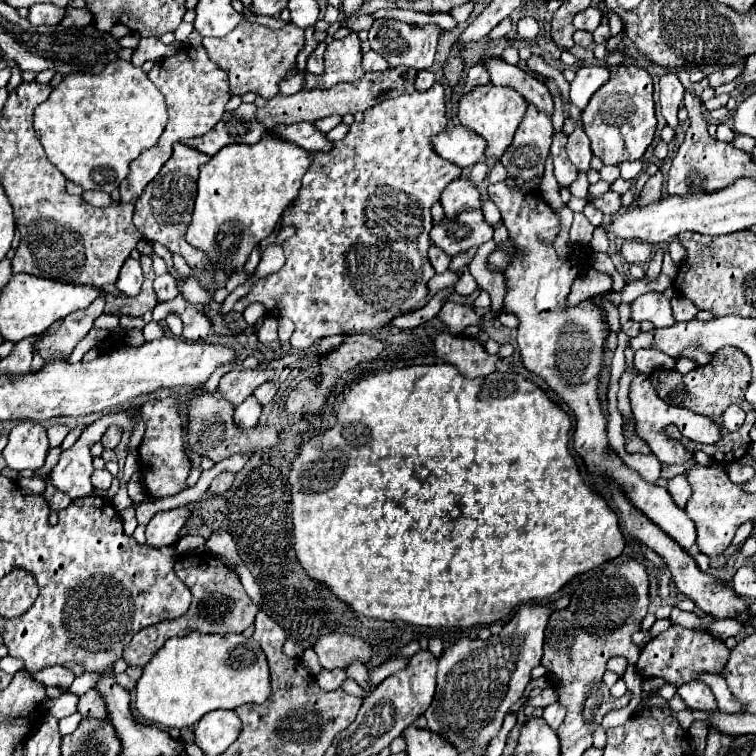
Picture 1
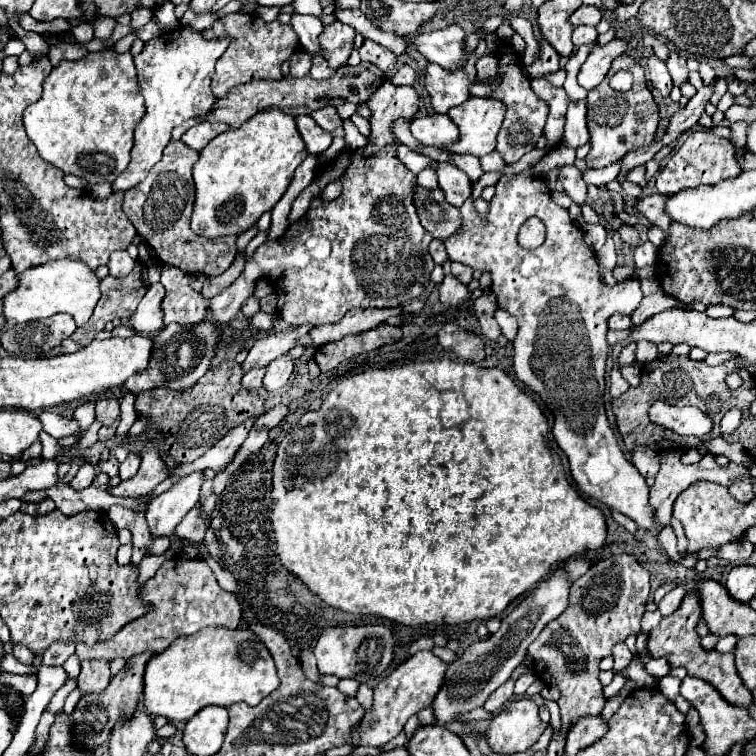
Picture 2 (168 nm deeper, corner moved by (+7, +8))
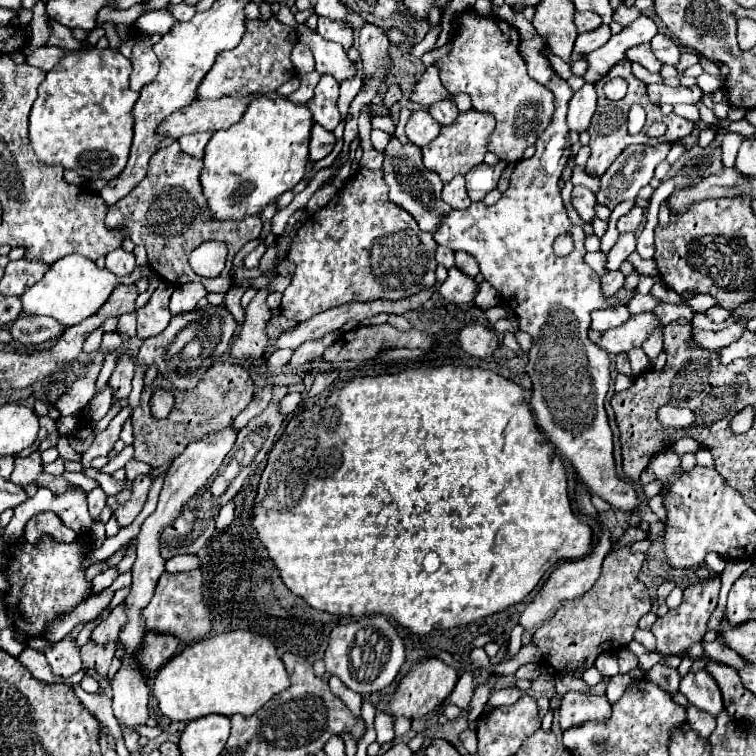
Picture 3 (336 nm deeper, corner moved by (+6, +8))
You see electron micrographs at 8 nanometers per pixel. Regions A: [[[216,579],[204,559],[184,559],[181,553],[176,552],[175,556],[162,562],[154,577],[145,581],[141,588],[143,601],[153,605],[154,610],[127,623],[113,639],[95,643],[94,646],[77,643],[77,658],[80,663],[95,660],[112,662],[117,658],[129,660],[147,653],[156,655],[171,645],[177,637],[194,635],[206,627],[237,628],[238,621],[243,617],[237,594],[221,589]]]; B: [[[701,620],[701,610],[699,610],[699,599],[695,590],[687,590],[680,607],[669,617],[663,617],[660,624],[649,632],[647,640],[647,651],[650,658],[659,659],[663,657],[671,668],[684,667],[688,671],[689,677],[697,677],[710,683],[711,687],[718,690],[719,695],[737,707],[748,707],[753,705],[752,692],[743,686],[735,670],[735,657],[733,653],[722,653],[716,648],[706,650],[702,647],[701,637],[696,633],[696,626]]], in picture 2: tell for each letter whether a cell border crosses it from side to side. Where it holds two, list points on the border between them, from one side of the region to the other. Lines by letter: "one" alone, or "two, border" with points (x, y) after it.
A: one
B: one

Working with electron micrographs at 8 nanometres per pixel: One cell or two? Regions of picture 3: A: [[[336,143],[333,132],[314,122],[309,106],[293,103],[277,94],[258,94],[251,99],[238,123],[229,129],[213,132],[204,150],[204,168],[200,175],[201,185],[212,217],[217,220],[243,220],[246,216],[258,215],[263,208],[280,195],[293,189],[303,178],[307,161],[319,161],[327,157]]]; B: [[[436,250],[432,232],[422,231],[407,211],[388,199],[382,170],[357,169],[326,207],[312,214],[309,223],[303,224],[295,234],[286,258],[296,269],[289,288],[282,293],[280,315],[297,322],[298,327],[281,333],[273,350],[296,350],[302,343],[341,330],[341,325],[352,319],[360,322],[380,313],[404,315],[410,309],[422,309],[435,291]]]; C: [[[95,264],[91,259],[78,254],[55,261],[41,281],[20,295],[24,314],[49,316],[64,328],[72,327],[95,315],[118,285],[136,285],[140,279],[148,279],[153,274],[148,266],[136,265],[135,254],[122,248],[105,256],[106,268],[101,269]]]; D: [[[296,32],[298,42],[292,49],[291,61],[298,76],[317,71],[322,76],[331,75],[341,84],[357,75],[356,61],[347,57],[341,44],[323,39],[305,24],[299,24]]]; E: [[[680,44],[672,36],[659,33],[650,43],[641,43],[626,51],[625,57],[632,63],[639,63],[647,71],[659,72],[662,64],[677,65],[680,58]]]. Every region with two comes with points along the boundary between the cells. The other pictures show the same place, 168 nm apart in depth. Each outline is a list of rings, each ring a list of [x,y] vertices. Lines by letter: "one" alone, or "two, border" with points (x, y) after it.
A: two, border (314, 122), (311, 127), (307, 147), (310, 159)
B: two, border (433, 287), (422, 288), (395, 300), (381, 298), (347, 302), (323, 310), (298, 324)
C: two, border (136, 265), (131, 272), (121, 275), (117, 275), (105, 268)
D: two, border (298, 42), (304, 42), (310, 48), (314, 70)
E: two, border (650, 43), (651, 52), (662, 63)

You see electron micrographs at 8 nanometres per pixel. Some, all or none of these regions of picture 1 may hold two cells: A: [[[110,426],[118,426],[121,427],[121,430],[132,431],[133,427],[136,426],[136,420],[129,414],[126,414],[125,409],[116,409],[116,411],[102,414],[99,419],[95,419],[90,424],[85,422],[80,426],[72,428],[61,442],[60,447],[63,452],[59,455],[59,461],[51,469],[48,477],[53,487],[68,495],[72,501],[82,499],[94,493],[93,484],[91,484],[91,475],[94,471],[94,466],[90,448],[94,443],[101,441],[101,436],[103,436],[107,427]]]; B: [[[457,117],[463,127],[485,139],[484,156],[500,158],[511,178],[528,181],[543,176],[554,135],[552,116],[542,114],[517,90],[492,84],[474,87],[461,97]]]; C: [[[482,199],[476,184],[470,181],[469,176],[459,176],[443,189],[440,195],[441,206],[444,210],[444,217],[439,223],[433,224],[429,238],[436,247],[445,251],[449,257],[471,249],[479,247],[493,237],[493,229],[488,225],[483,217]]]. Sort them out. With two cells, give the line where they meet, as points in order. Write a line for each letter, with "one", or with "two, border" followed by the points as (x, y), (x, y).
A: two, border (88, 424), (79, 437), (63, 451)
B: two, border (528, 103), (523, 117), (512, 136), (512, 141), (500, 157)
C: two, border (480, 208), (468, 209), (453, 217), (444, 216)

